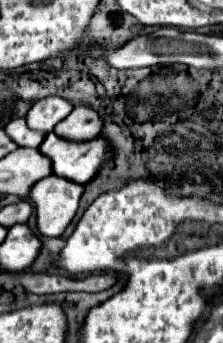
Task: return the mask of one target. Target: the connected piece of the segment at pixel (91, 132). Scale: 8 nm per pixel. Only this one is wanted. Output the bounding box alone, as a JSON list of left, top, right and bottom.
[55,106,101,142]

